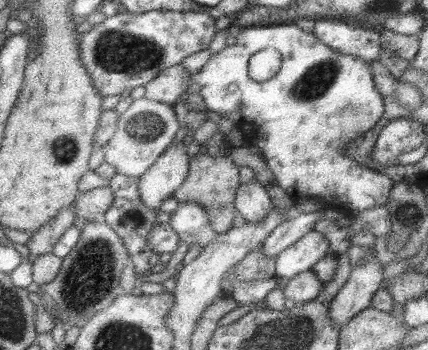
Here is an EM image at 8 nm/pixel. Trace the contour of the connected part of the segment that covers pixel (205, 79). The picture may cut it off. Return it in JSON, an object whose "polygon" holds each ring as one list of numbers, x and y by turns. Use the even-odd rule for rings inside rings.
{"polygon":[[295,24,251,26,239,33,237,43,214,53,204,70,192,75,189,90,182,94,182,98,174,105,181,127,189,128,191,134,209,120,207,112,195,112,189,109,188,105,185,106,191,98,190,94,195,92,202,96,207,110,229,119,244,133,243,145,258,148,278,186,284,189,294,202,299,198,316,198,327,207,338,208,353,217,384,204,388,199,389,190,395,182,380,173,371,162,361,164,358,156,349,156,346,151,357,139,379,128,382,125,381,120,385,117,385,101,375,84,371,61,337,53,329,44,319,40,314,32,297,28],[267,47,279,50,284,63,277,76,267,82,257,82,250,75,250,60,257,52]]}

